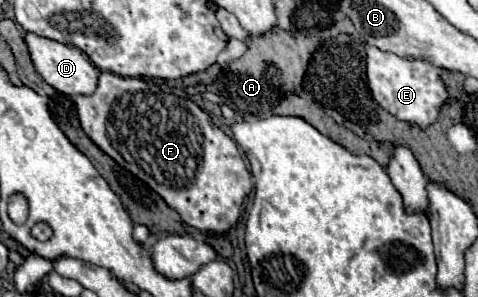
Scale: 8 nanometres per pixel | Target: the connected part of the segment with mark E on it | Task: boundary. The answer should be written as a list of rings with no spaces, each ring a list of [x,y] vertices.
[[[367,46],[367,78],[369,90],[373,98],[395,118],[417,124],[421,128],[433,124],[437,120],[439,108],[447,98],[445,86],[439,80],[441,68],[431,66],[429,62],[419,60],[405,60],[395,54],[381,52],[375,46]]]

